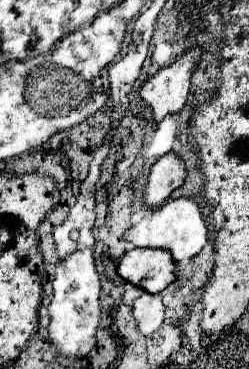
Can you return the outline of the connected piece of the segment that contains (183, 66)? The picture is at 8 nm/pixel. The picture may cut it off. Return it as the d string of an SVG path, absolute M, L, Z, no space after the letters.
M189 49L173 65L163 67L157 75L143 83L139 97L151 107L153 123L161 123L167 115L175 115L183 109L189 95L191 73L199 61L199 55L199 49Z

